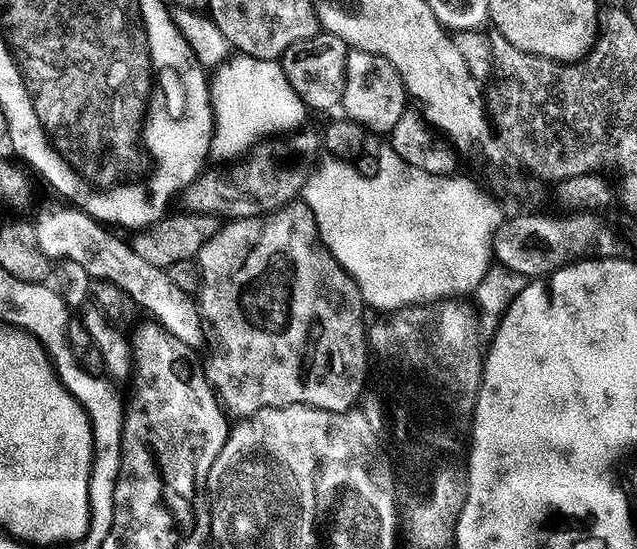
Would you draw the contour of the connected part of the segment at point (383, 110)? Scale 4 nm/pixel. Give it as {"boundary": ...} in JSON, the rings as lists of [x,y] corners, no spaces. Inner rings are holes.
{"boundary":[[[350,51],[347,58],[347,78],[341,95],[340,107],[345,108],[344,115],[356,124],[361,124],[370,133],[392,133],[393,127],[406,119],[405,100],[407,93],[405,83],[399,78],[395,66],[379,54],[371,52]]]}

